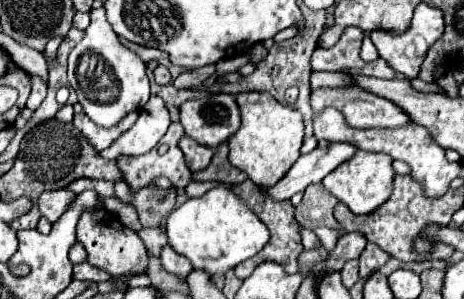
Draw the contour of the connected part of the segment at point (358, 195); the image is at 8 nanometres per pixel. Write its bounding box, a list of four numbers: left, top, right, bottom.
[323,150,395,214]

